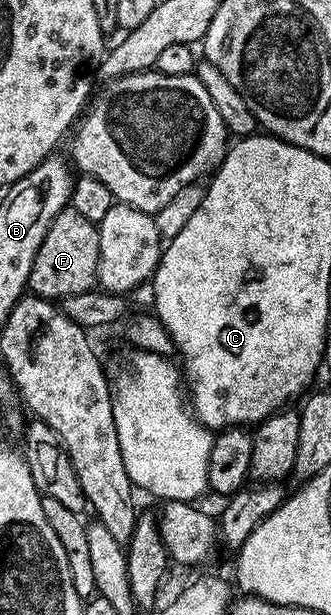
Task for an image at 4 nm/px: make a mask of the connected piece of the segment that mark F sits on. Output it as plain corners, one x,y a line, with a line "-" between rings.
71,206
64,208
52,221
36,259
32,261
32,273
28,284
29,290
39,299
60,301
69,295
95,290
98,281
98,262
100,261
100,237
98,225
80,217

